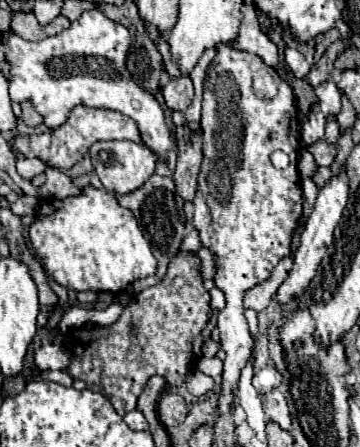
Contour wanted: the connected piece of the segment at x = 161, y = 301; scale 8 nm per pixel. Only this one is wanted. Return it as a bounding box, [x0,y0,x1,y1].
[66,253,212,415]

